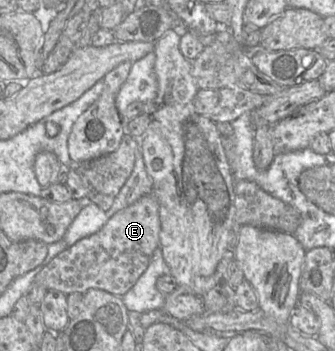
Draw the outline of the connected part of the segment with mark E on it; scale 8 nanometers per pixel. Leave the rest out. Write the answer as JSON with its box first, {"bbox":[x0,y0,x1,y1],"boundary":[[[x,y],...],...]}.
{"bbox":[33,193,160,297],"boundary":[[[152,193],[144,195],[132,205],[114,214],[100,231],[77,241],[59,253],[36,275],[33,284],[41,284],[48,290],[57,290],[66,295],[75,292],[84,294],[89,289],[101,289],[122,297],[147,269],[154,251],[159,247],[160,229],[158,200]]]}

